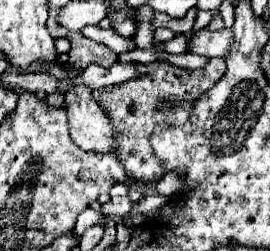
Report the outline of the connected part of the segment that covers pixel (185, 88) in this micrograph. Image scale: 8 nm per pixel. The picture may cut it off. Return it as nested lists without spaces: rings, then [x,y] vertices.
[[[153,61],[147,65],[135,63],[135,67],[139,71],[139,77],[129,79],[121,85],[97,89],[93,91],[93,97],[103,107],[103,113],[109,117],[111,125],[117,131],[119,147],[115,147],[115,155],[119,155],[119,159],[123,161],[127,175],[143,183],[157,183],[163,177],[163,167],[149,145],[153,129],[157,127],[157,123],[181,125],[183,121],[187,121],[189,113],[193,111],[195,99],[209,87],[213,87],[213,83],[207,81],[207,65],[199,73],[199,79],[197,69],[179,69],[165,61]]]

